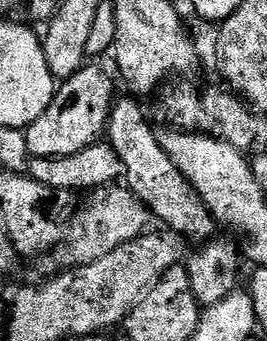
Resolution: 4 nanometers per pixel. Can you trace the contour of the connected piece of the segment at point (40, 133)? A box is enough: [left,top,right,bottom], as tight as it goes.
[24,67,114,159]

